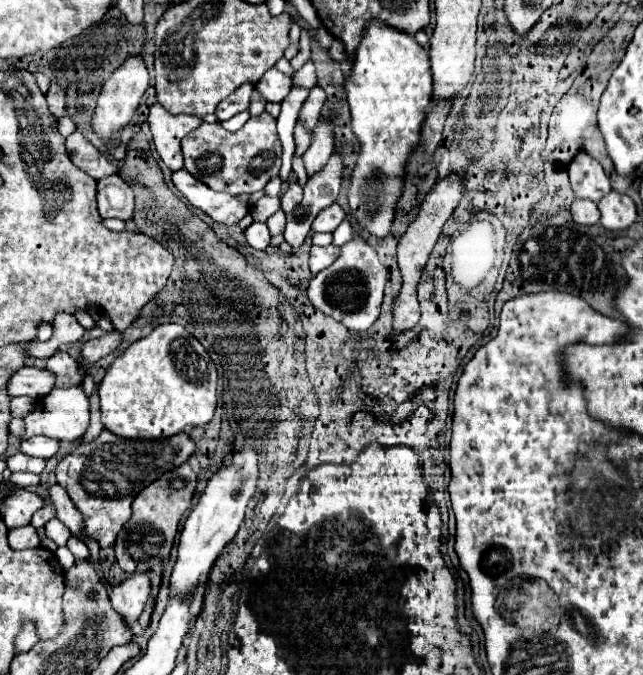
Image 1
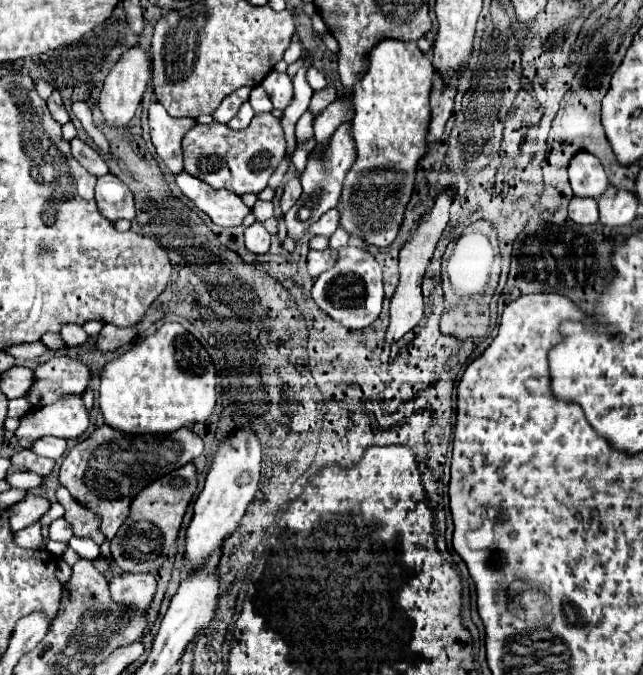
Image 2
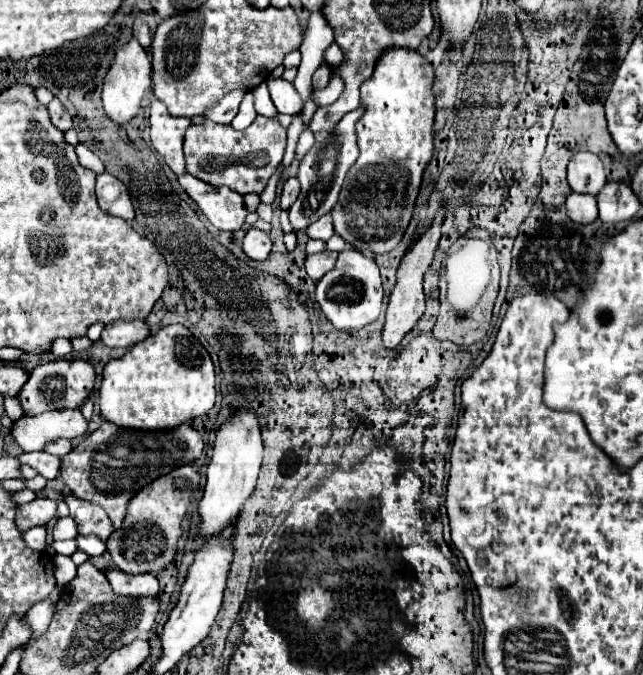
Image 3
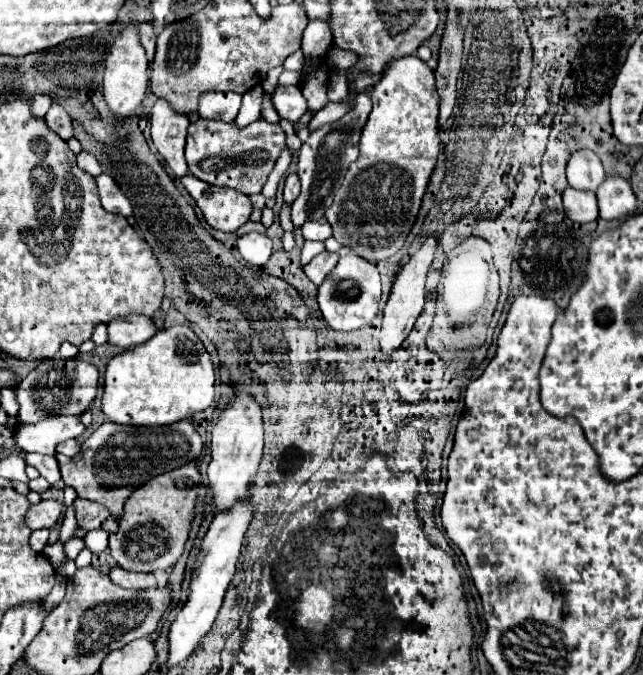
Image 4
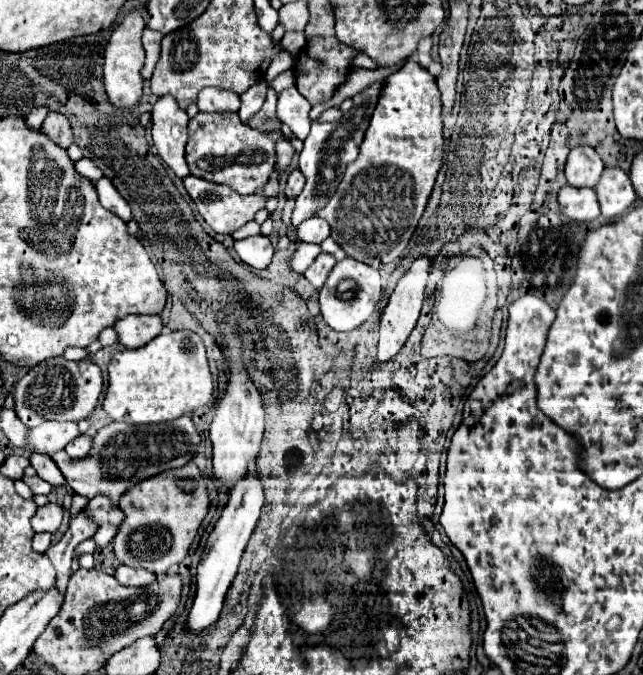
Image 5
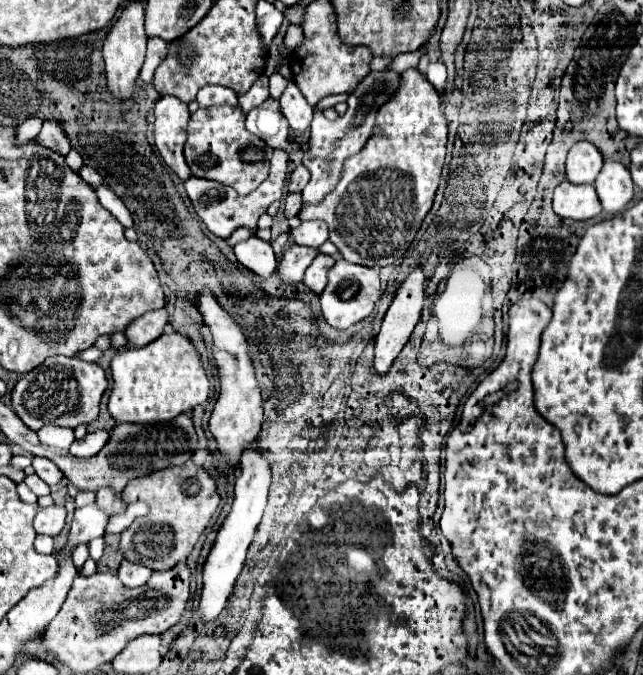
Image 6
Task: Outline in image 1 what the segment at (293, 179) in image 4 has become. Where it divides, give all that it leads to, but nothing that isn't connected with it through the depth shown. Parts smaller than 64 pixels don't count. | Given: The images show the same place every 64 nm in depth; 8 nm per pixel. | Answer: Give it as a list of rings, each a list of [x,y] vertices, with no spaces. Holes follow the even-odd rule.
[[[294,182],[294,184],[288,186],[288,190],[286,190],[284,196],[282,196],[282,210],[284,210],[286,214],[292,212],[292,208],[296,208],[296,206],[300,204],[300,200],[302,200],[302,188]]]

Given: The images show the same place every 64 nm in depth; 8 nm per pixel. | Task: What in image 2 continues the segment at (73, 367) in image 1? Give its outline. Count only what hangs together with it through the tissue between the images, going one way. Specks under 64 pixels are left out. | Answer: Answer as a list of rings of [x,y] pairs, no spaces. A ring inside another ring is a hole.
[[[54,356],[36,368],[36,386],[28,400],[32,408],[56,402],[62,394],[82,394],[88,386],[90,370],[80,360]]]

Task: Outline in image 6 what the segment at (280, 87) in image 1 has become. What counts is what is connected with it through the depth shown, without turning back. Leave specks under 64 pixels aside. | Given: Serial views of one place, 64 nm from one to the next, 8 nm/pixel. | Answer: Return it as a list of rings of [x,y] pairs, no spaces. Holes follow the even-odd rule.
[[[290,82],[280,96],[280,110],[294,132],[308,132],[312,122],[312,106],[306,102],[294,82]]]

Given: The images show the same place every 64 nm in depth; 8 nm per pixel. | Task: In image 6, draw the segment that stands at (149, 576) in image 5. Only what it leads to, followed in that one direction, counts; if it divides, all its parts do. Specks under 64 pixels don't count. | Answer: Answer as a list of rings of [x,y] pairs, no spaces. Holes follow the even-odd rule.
[[[122,560],[120,568],[118,568],[118,578],[124,586],[136,588],[136,586],[144,586],[152,576],[152,570],[144,568],[142,564],[134,564],[128,560]]]

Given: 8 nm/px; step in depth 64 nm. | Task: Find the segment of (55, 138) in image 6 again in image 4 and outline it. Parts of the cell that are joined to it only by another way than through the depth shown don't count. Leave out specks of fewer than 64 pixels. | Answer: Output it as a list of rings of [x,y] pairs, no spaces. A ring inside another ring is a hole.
[[[52,104],[46,114],[46,124],[64,140],[72,136],[72,118],[60,104]]]

